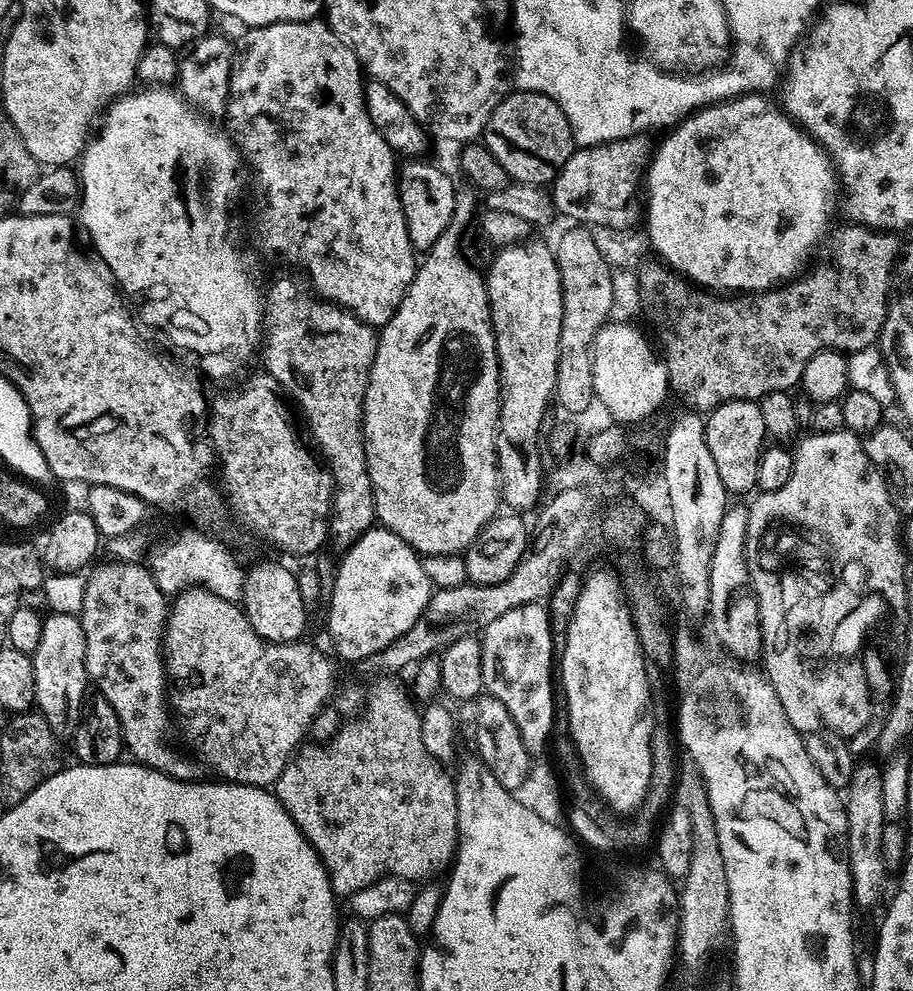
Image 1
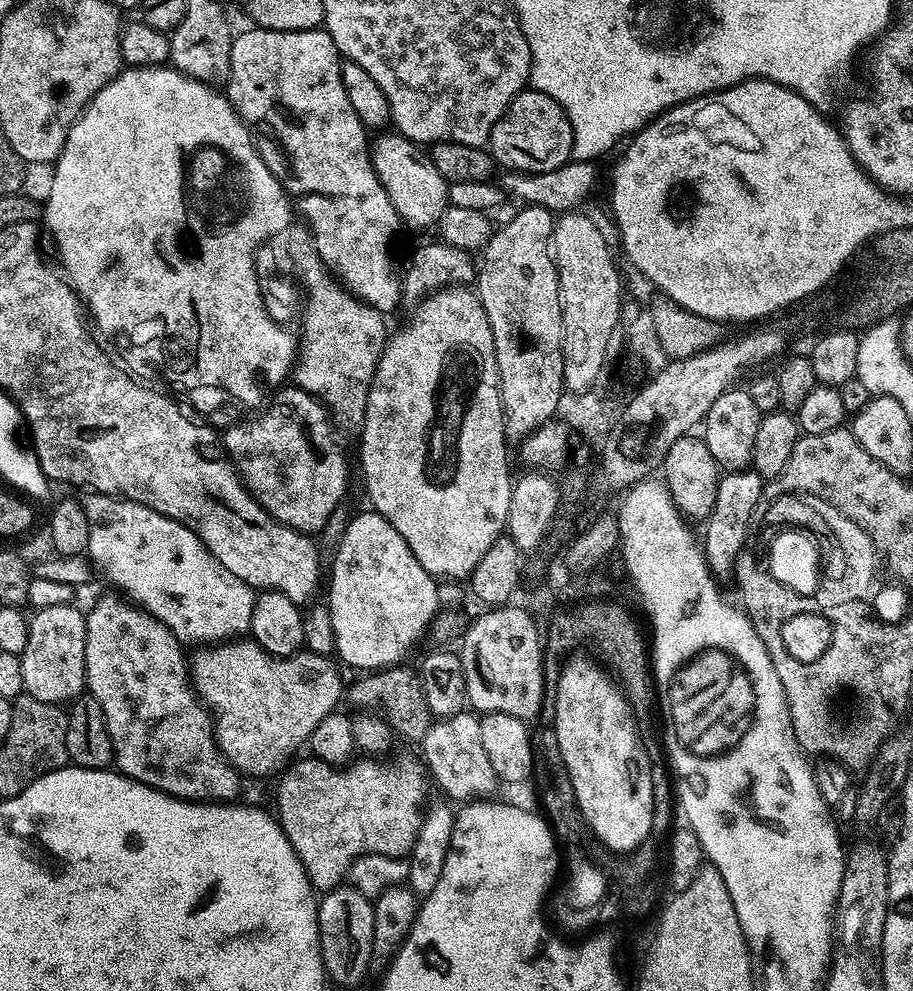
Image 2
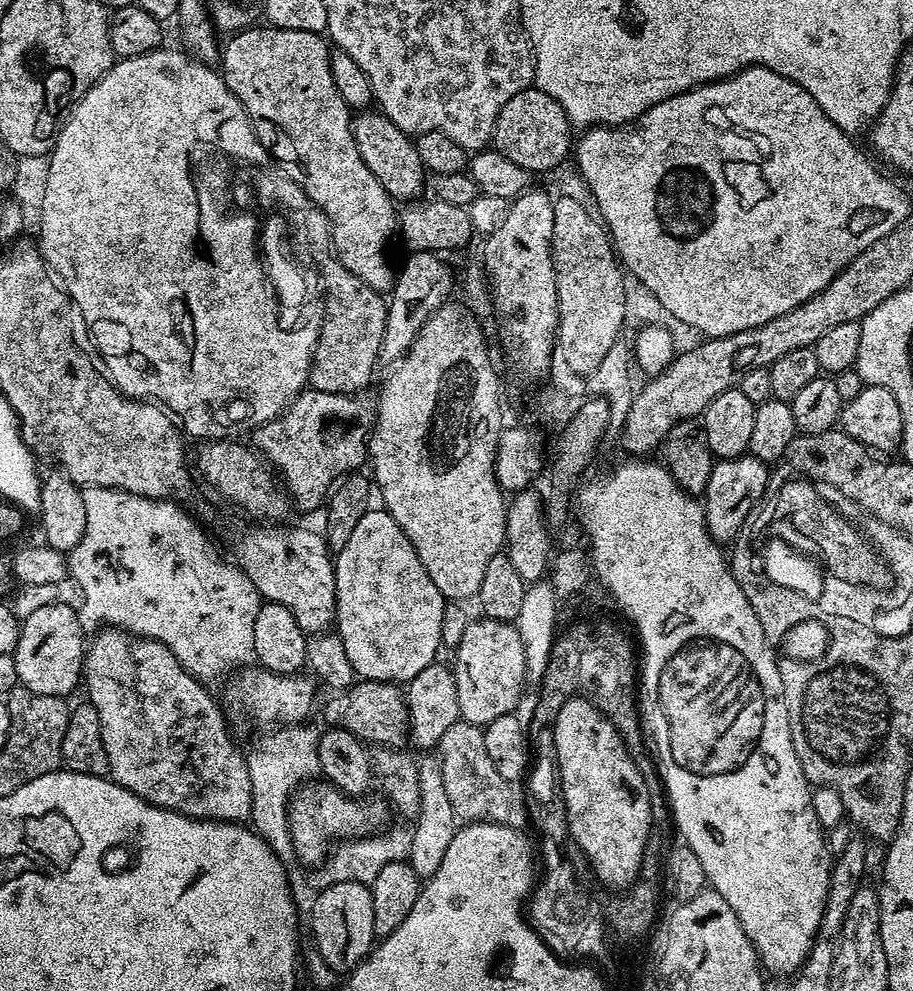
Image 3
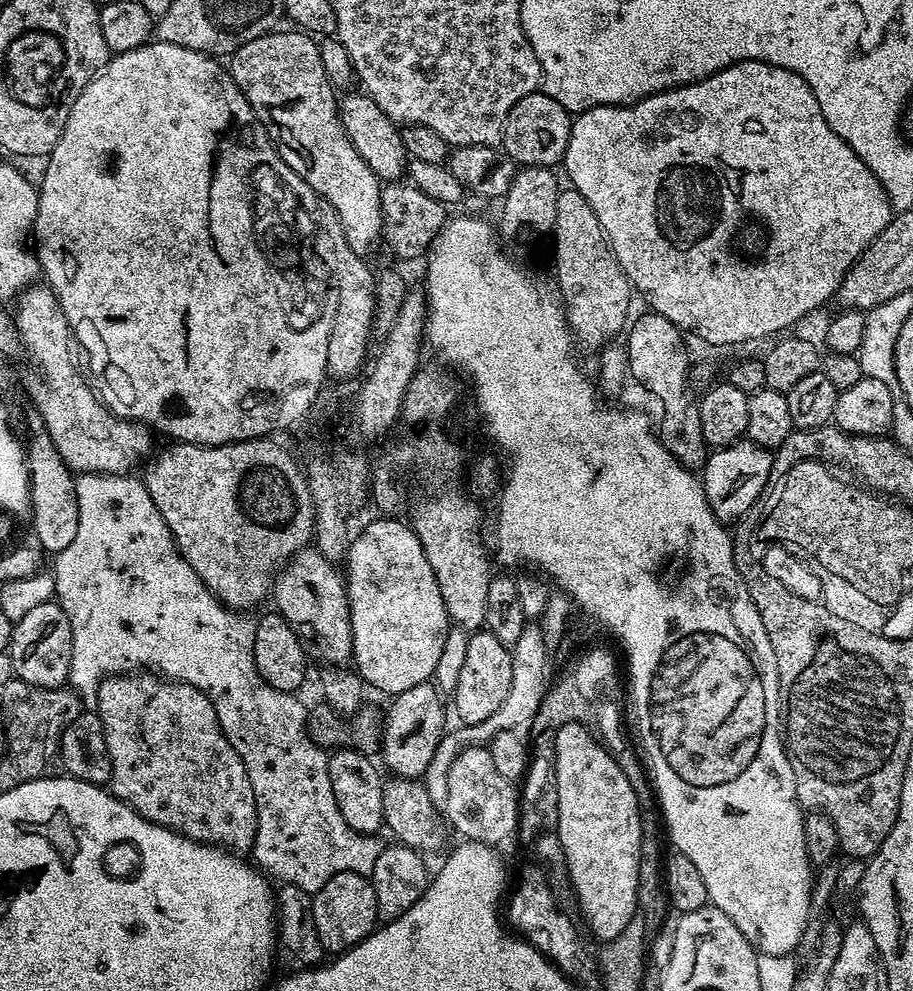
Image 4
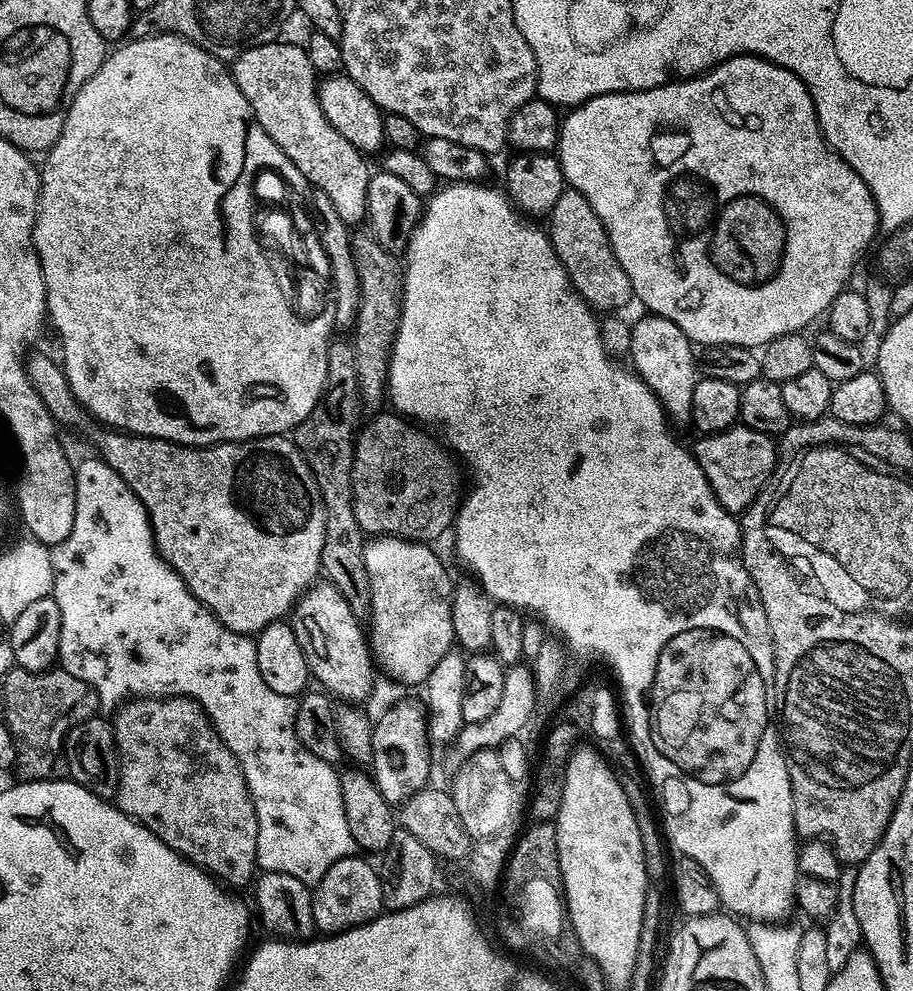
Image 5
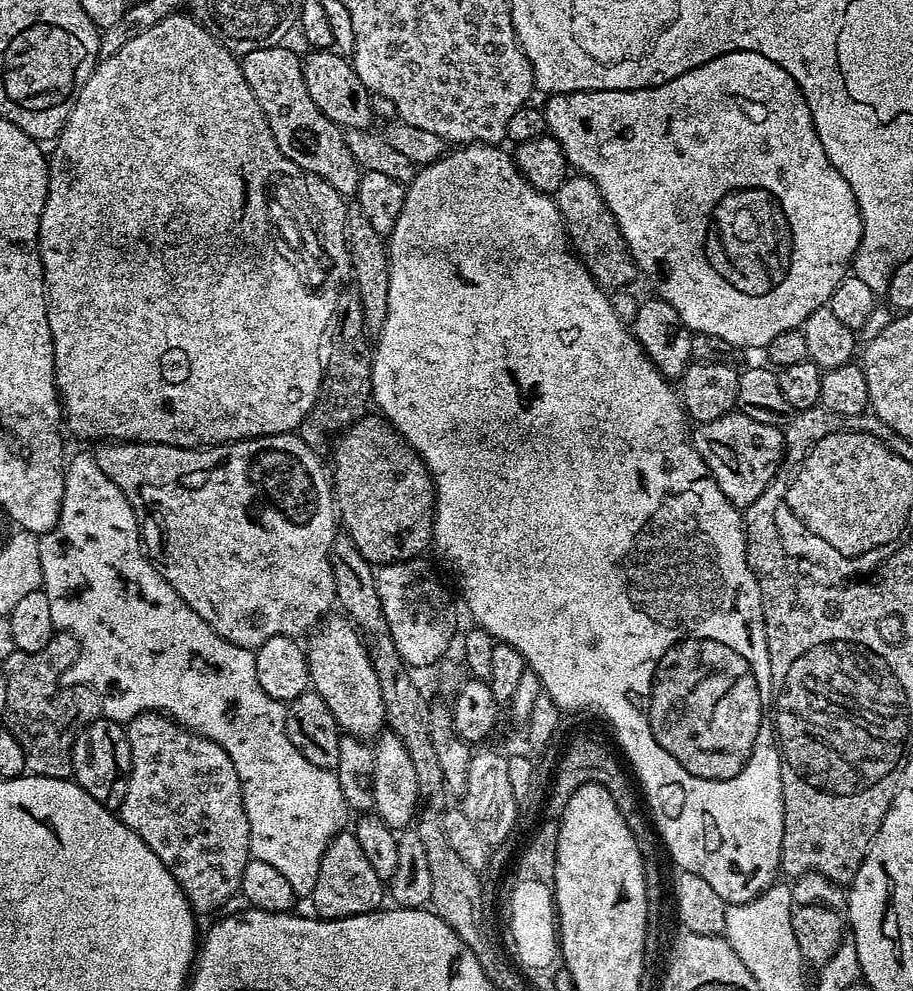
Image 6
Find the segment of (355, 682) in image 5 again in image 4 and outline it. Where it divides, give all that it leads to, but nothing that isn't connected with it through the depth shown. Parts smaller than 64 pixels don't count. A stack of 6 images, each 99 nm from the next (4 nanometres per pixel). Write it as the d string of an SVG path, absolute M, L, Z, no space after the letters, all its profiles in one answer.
M315 547L301 548L290 562L283 567L283 570L275 577L274 587L270 593L271 599L276 599L275 611L280 617L296 631L301 641L306 642L307 647L323 663L328 666L344 666L352 659L352 627L348 617L348 591L345 581L336 573L337 565L332 563Z

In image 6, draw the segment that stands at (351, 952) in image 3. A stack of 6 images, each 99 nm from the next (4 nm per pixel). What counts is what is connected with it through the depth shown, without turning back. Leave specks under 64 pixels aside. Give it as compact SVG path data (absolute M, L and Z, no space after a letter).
M341 830L328 844L314 882L310 903L321 920L342 920L351 916L366 916L381 907L380 899L385 899L386 888L374 874L374 866L366 862L361 847L351 831Z

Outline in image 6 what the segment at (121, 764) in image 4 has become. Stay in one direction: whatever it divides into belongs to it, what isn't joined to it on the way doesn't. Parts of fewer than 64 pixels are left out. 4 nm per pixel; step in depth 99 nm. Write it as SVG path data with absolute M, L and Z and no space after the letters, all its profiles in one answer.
M141 712L134 719L127 721L126 739L128 747L128 781L126 782L126 794L122 798L118 809L118 819L131 832L138 834L138 838L142 838L144 845L164 863L166 870L174 877L180 889L183 890L193 913L212 912L215 908L222 907L232 895L235 894L236 896L240 892L243 872L250 861L250 822L246 818L244 799L238 782L238 774L234 770L234 762L228 757L226 750L222 750L222 746L218 746L214 741L208 740L204 736L189 732L181 724L159 712Z

